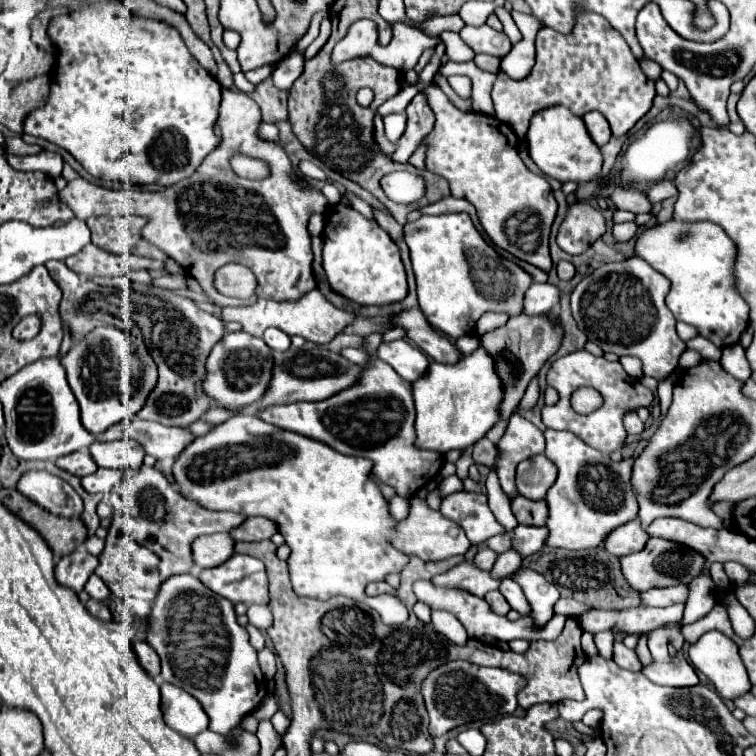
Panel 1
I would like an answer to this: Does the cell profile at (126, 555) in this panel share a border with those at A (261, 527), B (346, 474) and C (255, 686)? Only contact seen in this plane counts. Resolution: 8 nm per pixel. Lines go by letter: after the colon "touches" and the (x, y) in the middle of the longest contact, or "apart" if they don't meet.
A: touches (239, 525)
B: touches (203, 506)
C: touches (168, 578)

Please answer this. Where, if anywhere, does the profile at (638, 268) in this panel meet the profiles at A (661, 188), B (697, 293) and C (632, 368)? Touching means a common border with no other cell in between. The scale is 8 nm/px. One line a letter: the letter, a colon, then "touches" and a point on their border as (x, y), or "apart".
A: apart
B: touches (669, 282)
C: touches (636, 357)

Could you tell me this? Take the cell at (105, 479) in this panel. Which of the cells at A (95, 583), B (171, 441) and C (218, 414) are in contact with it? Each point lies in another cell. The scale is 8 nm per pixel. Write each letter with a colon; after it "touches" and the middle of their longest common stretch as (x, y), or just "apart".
A: apart
B: apart
C: apart

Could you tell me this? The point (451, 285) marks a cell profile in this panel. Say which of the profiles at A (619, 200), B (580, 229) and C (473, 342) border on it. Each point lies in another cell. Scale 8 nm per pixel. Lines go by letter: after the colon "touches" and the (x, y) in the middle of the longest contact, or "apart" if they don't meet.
A: apart
B: apart
C: touches (465, 334)

